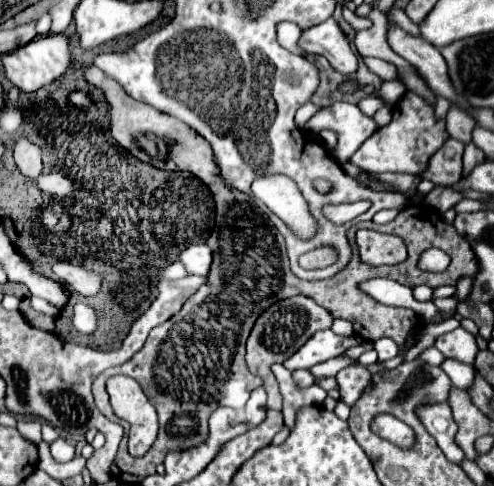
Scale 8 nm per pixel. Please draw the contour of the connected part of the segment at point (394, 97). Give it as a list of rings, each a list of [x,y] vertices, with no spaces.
[[[386,81],[378,91],[378,95],[388,103],[396,103],[404,93],[406,93],[406,87],[400,85],[400,81]]]

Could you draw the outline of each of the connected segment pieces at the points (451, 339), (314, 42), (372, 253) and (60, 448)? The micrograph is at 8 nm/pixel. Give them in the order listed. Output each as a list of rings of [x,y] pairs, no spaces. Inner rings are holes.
[[[458,327],[458,329],[454,329],[454,331],[446,333],[446,335],[440,335],[436,339],[434,347],[438,351],[442,351],[444,357],[466,363],[466,365],[472,365],[476,353],[478,353],[478,345],[476,345],[474,335],[468,333],[462,327]]]
[[[334,19],[304,31],[299,46],[311,54],[324,55],[332,67],[345,77],[352,75],[359,64],[356,47]]]
[[[360,229],[356,233],[356,245],[360,261],[366,265],[398,265],[408,257],[406,243],[396,235]]]
[[[58,437],[52,445],[50,445],[50,451],[52,451],[52,457],[58,459],[58,461],[72,461],[76,457],[76,451],[70,443],[66,443],[62,437]]]

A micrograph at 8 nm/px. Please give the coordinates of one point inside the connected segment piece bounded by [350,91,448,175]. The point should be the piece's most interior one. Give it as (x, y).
(407, 142)

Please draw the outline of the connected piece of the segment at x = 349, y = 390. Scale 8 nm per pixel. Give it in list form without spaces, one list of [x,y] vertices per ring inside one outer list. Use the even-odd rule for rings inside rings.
[[[354,365],[354,367],[346,367],[342,371],[338,371],[336,381],[340,385],[340,395],[342,401],[352,405],[360,393],[370,385],[370,371],[362,365]]]

